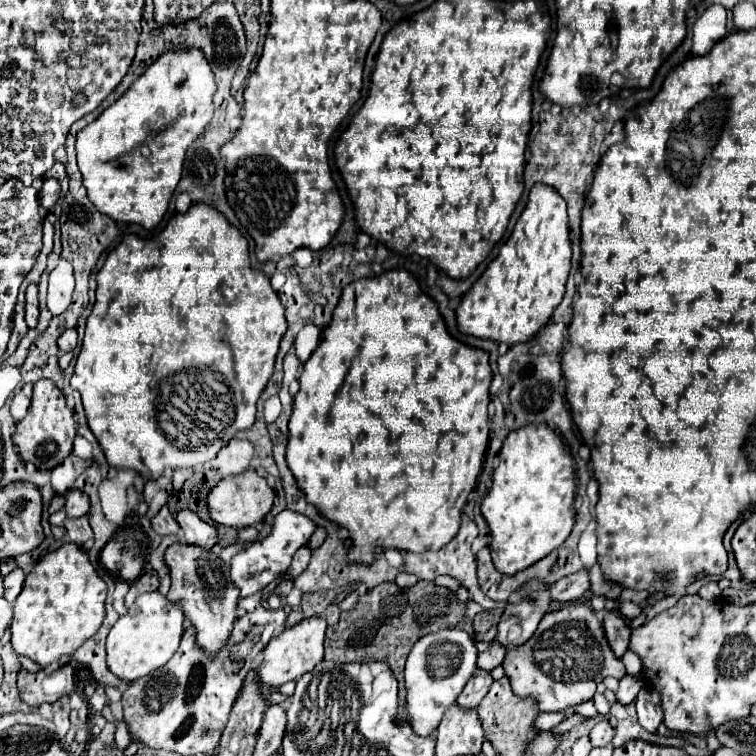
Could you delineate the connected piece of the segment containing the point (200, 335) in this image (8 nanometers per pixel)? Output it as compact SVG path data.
M194 203L186 213L178 213L170 223L152 239L140 239L136 235L126 235L122 243L110 251L104 267L98 271L96 303L86 321L86 333L82 339L82 351L74 365L72 387L80 391L88 427L98 439L108 463L116 469L134 469L144 477L144 481L158 479L166 469L196 467L212 461L218 451L238 433L254 425L256 401L264 391L268 379L274 373L274 359L278 353L280 339L286 333L286 317L278 293L270 287L270 279L250 267L248 241L232 227L226 217L206 203Z

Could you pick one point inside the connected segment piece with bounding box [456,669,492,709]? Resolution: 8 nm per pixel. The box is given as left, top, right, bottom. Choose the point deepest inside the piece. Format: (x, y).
(477, 687)

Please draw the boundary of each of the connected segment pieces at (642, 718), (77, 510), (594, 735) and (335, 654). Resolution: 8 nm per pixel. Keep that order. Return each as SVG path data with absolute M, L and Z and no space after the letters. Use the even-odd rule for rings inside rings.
M644 687L638 695L636 701L636 711L638 711L638 723L648 731L648 733L656 733L656 729L662 723L662 707L660 707L660 699L658 699L658 691Z
M70 489L66 493L66 505L64 505L64 511L68 517L82 517L86 515L90 509L90 499L84 491L78 491L78 489Z
M606 719L596 723L594 729L590 731L592 747L604 747L604 745L608 745L612 741L612 737L614 737L614 729L612 729L612 725Z
M418 581L414 587L400 589L396 583L382 583L368 593L364 593L356 607L342 611L338 625L326 629L324 659L338 663L352 661L384 661L390 665L394 677L398 679L398 697L404 703L404 661L414 647L414 643L446 627L456 627L462 619L466 605L456 599L456 595L446 587L436 587L430 581Z

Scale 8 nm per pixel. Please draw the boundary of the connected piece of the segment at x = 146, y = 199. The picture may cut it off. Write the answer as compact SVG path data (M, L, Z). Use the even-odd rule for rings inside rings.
M200 49L168 51L160 55L142 77L138 77L126 95L122 95L112 107L108 107L94 123L86 125L76 135L78 169L94 207L114 219L116 223L138 223L144 229L154 229L162 221L170 197L180 181L186 149L194 139L204 133L204 127L212 119L212 95L216 91L214 73Z

